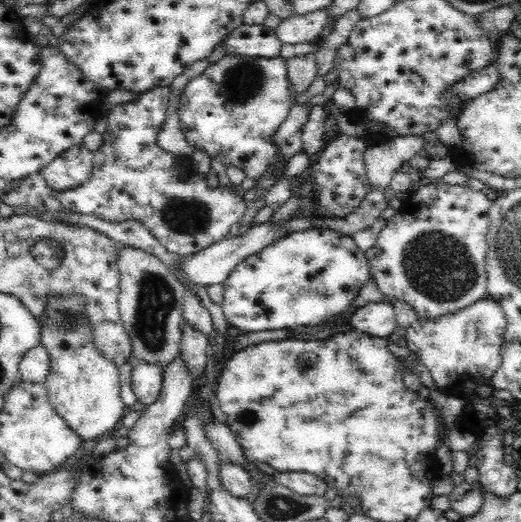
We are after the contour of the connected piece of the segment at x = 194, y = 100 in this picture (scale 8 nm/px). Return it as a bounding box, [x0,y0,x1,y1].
[178,53,297,182]

